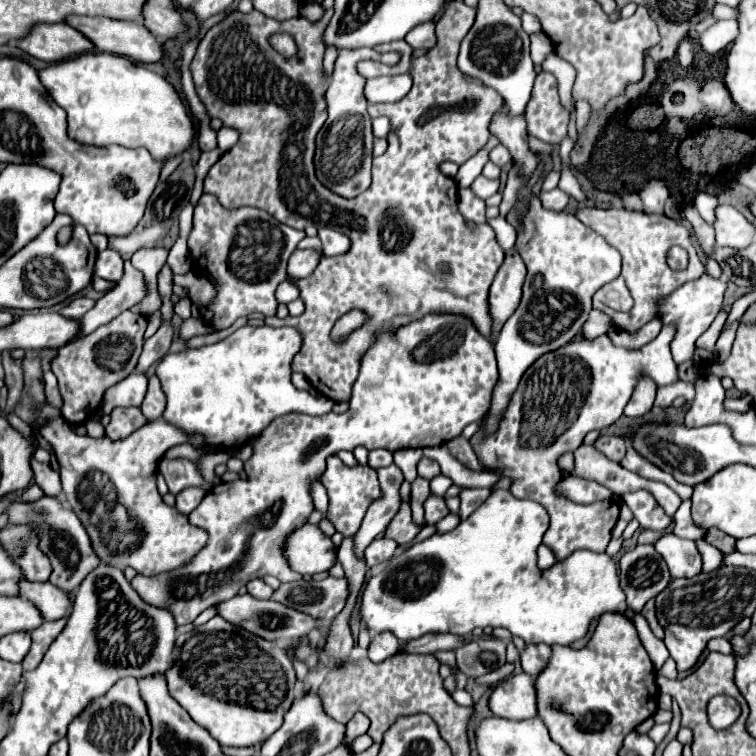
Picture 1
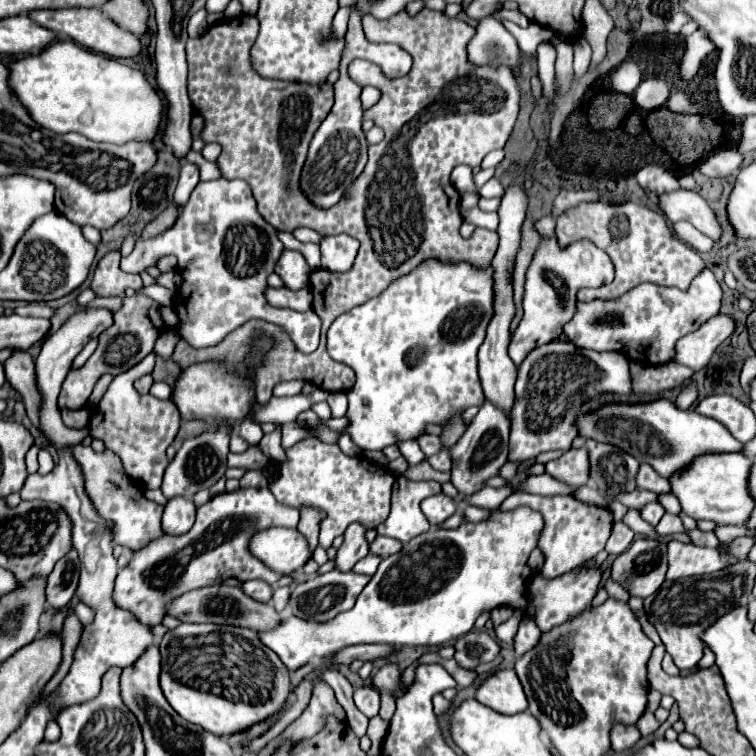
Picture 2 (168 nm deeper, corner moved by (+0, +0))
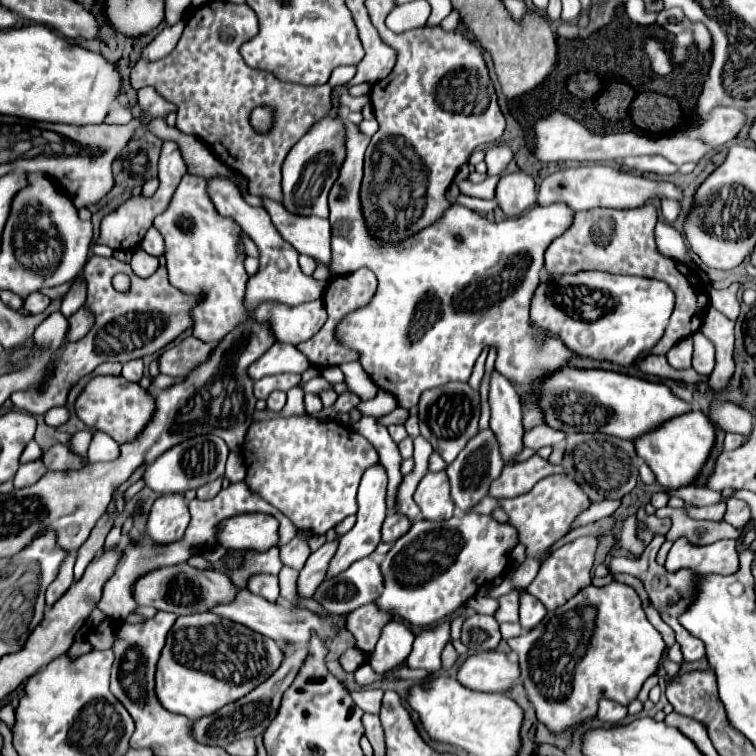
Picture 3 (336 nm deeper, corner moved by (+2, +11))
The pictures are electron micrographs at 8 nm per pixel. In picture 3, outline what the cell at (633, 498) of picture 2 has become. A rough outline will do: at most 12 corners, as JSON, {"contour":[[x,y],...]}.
{"contour":[[538,453],[504,467],[490,483],[494,499],[518,497],[540,479],[564,474]]}

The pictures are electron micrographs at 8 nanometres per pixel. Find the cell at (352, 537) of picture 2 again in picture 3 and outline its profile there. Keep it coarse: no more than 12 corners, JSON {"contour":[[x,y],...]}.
{"contour":[[338,537],[314,551],[298,577],[298,593],[312,597],[326,577]]}

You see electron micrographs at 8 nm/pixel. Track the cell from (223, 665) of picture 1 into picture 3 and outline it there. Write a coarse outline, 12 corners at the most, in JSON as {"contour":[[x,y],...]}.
{"contour":[[178,617],[160,703],[190,719],[246,697],[284,661],[276,641]]}

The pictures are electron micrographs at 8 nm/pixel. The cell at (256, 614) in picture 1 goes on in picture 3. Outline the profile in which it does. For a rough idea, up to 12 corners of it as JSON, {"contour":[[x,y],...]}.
{"contour":[[162,567],[134,585],[138,605],[206,613],[238,595],[222,571]]}

